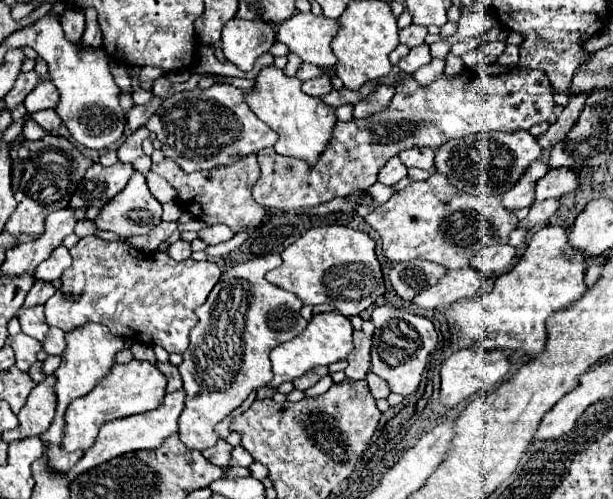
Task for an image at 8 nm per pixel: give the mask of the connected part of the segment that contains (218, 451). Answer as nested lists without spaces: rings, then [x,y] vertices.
[[[219,440],[217,446],[211,446],[209,450],[205,450],[203,456],[205,456],[209,462],[217,464],[217,466],[227,466],[229,460],[231,460],[231,450],[233,450],[233,448],[231,448],[229,442]]]

